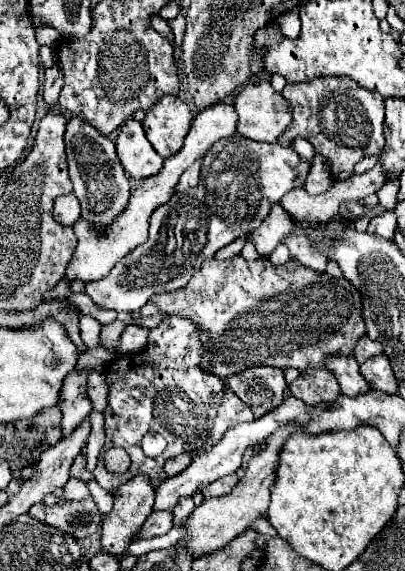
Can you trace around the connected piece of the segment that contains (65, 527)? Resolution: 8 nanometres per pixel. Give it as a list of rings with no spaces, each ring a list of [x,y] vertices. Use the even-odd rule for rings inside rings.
[[[91,495],[81,501],[71,501],[69,511],[63,511],[63,505],[49,507],[49,505],[35,503],[27,513],[61,531],[69,531],[69,535],[73,535],[75,539],[89,537],[99,529],[99,523],[101,523],[101,513],[93,503]]]

